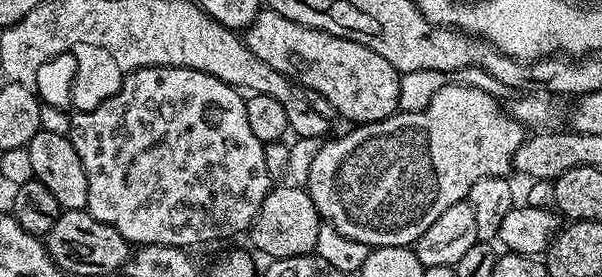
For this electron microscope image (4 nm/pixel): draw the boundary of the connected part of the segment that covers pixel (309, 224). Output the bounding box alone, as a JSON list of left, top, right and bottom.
[248,185,324,261]

